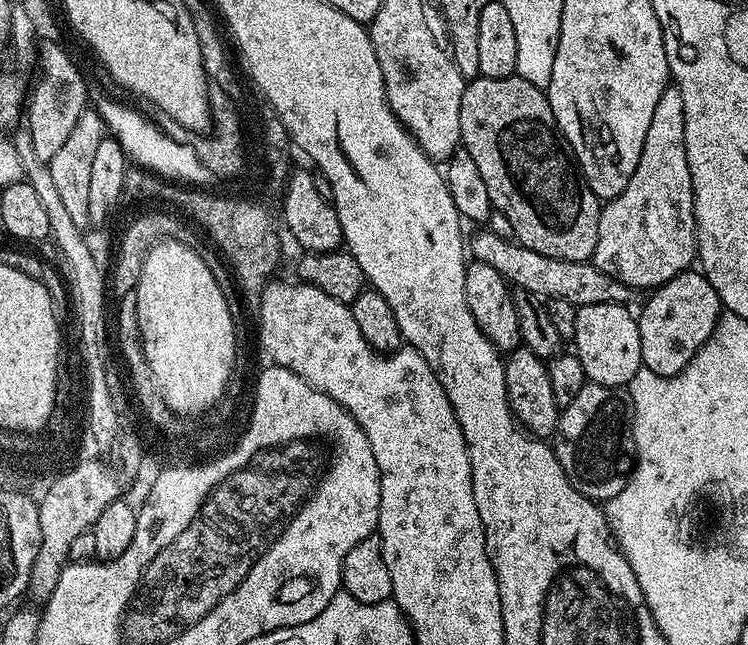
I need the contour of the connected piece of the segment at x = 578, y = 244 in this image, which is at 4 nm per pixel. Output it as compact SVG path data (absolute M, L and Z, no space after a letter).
M515 74L506 78L479 75L467 81L460 111L460 142L482 173L493 209L506 214L519 244L565 262L591 261L598 242L602 201L592 193L590 186L586 186L576 157L572 155L570 142L566 142L554 118L554 110L550 110L544 88L534 86Z

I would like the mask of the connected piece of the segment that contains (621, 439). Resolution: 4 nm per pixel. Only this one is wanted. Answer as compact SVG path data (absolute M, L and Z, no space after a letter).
M586 382L574 400L560 409L554 447L574 490L597 502L614 498L628 485L636 462L631 403L617 389Z

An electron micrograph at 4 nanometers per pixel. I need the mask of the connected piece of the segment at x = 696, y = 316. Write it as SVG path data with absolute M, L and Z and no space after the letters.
M699 270L680 272L649 296L652 297L645 302L644 309L638 312L636 321L642 342L640 363L659 376L676 376L716 329L722 315L720 299L714 286L710 286L704 273Z

